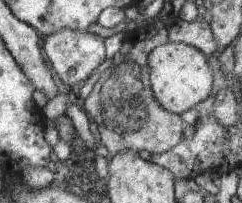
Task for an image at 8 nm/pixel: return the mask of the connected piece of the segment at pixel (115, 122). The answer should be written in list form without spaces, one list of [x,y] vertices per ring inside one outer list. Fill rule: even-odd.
[[[167,16],[166,19],[144,26],[143,33],[127,35],[113,61],[111,74],[110,70],[100,73],[91,92],[82,101],[85,113],[97,122],[102,145],[113,157],[127,150],[167,153],[184,139],[180,115],[161,108],[154,97],[148,65],[152,51],[170,43],[170,29],[176,19],[179,17]]]

